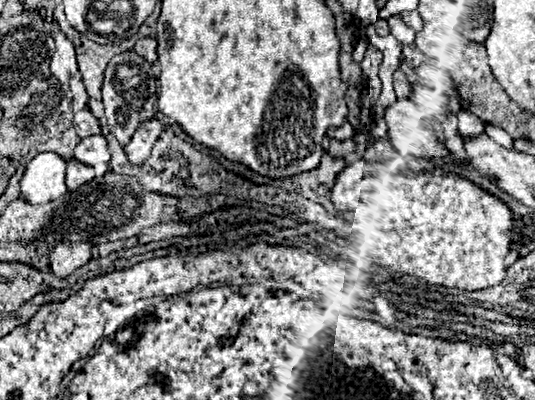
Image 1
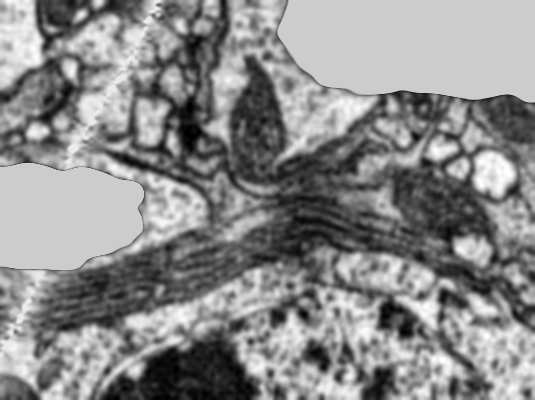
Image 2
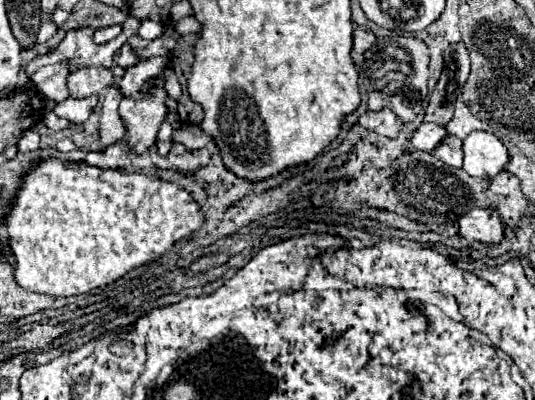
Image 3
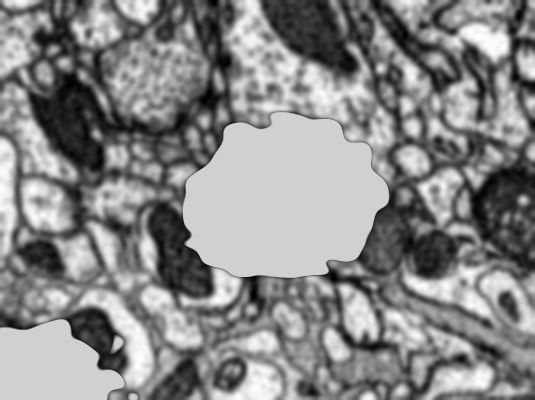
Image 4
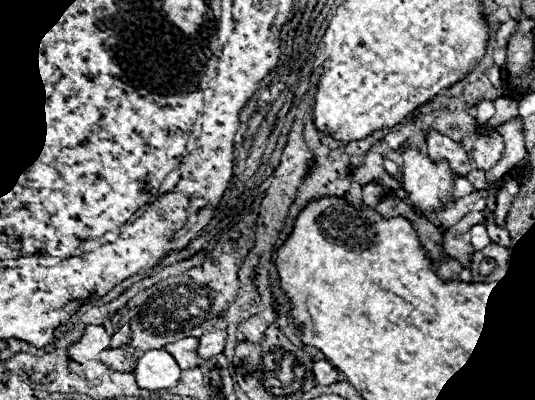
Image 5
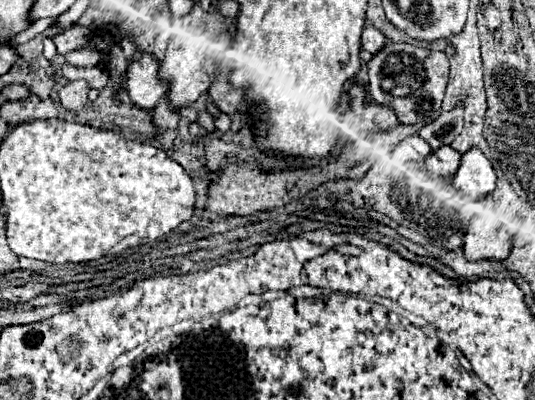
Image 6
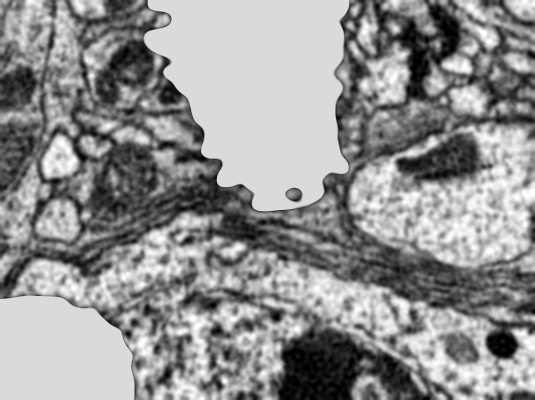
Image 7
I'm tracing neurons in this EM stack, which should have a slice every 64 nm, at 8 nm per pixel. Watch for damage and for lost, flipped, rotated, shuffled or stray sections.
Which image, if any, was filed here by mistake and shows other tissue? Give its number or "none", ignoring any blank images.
4

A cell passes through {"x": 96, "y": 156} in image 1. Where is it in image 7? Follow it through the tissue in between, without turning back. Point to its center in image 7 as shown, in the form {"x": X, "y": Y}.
{"x": 128, "y": 136}

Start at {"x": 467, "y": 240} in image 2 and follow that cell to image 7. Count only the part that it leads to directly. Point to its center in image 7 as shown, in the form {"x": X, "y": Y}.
{"x": 58, "y": 221}

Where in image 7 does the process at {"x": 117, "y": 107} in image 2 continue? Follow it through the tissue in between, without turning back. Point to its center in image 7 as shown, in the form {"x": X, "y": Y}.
{"x": 386, "y": 80}

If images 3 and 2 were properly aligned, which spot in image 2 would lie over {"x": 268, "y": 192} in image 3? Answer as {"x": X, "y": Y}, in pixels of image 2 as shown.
{"x": 274, "y": 199}

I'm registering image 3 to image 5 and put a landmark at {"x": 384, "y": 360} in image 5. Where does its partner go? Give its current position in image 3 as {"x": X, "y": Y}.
{"x": 306, "y": 2}

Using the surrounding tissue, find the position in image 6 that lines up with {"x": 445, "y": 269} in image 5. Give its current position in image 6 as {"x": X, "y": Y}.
{"x": 221, "y": 15}

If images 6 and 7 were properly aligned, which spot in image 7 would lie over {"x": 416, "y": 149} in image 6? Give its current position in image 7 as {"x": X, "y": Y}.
{"x": 115, "y": 141}

